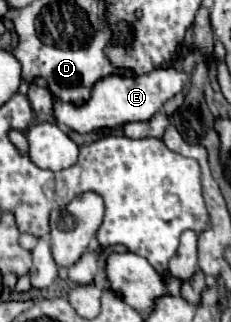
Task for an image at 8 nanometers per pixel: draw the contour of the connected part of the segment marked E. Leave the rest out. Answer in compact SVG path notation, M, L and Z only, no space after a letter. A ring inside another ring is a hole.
M160 67L160 69L154 69L152 73L138 75L138 77L110 75L94 85L90 101L82 107L74 107L54 99L54 117L58 123L78 133L90 133L96 129L114 129L114 127L124 127L126 123L150 121L156 113L162 111L166 101L182 93L188 85L190 85L190 73L174 69L174 67L164 67L164 69Z

